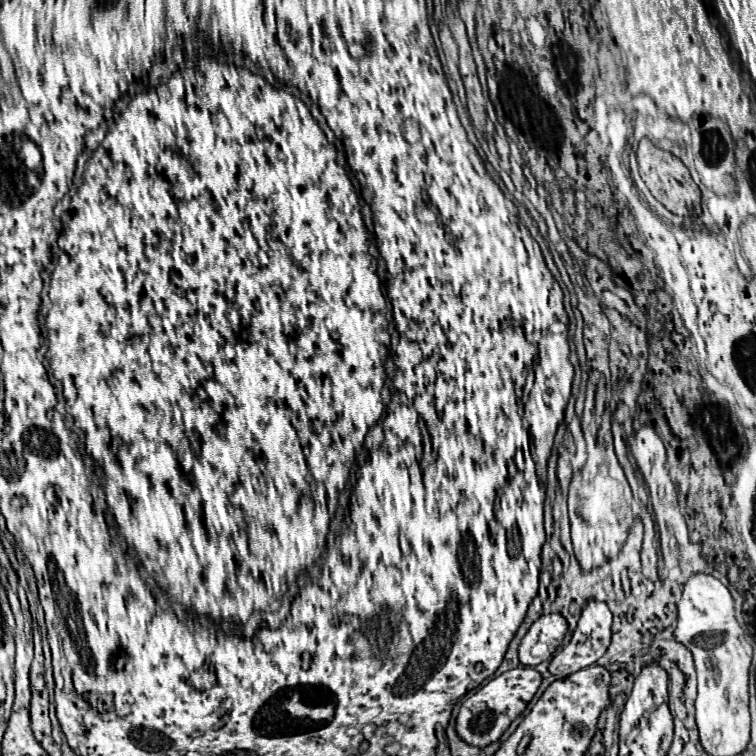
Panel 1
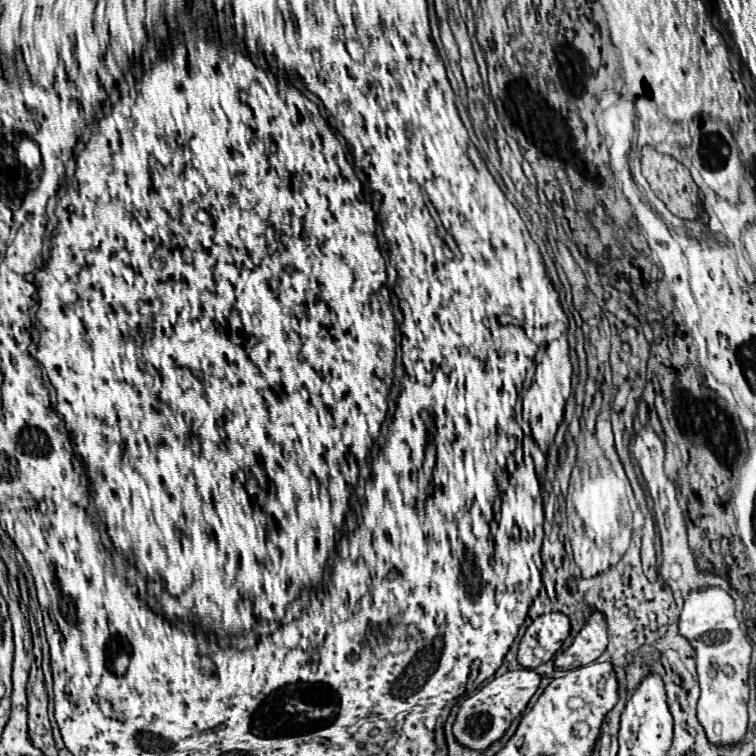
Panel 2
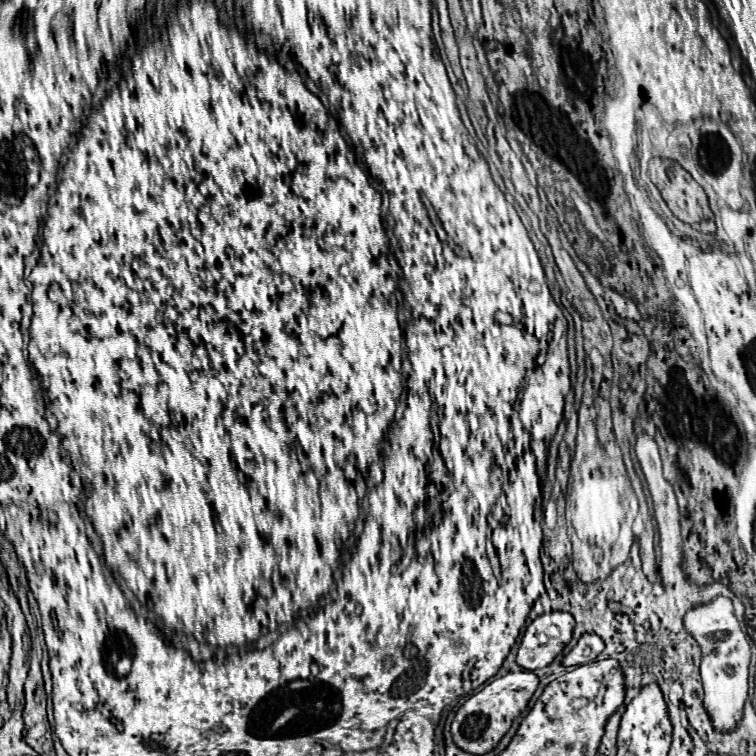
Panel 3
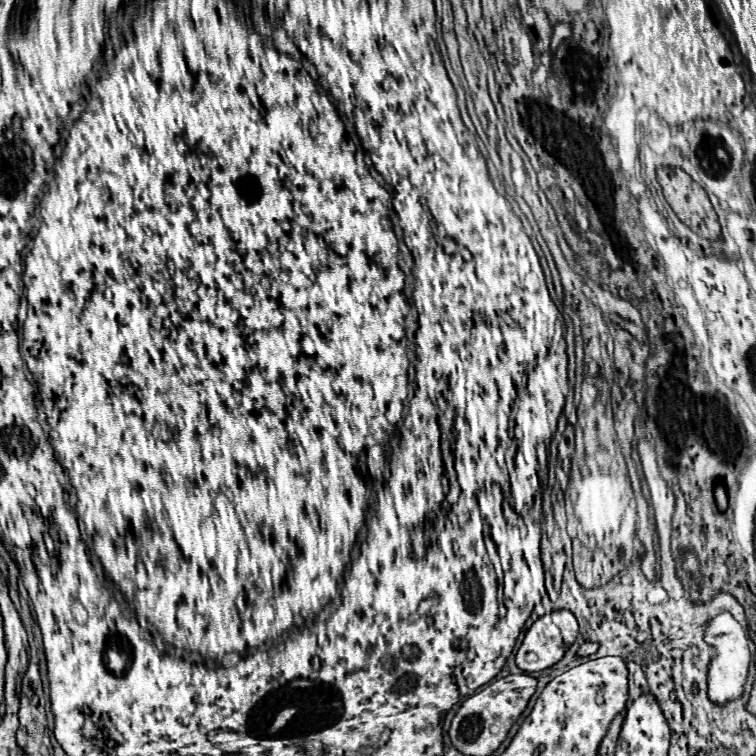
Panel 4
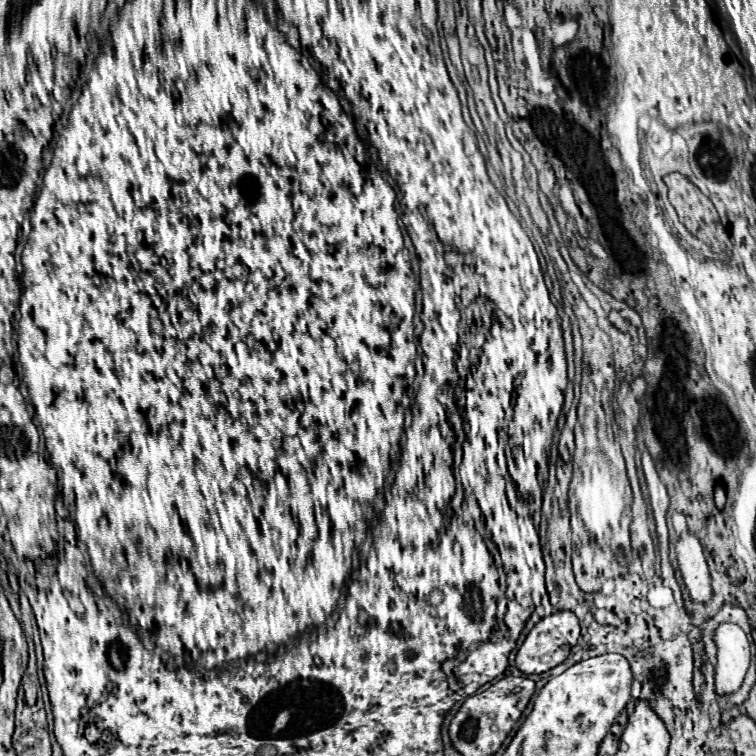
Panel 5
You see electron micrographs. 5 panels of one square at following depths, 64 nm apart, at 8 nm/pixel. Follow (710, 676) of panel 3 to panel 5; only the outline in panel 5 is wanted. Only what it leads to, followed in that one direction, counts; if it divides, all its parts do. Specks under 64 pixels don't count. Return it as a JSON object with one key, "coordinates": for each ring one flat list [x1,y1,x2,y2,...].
{"coordinates":[[722,624,716,630,714,640,718,644,716,692,736,692,751,663,750,642,736,624]]}

